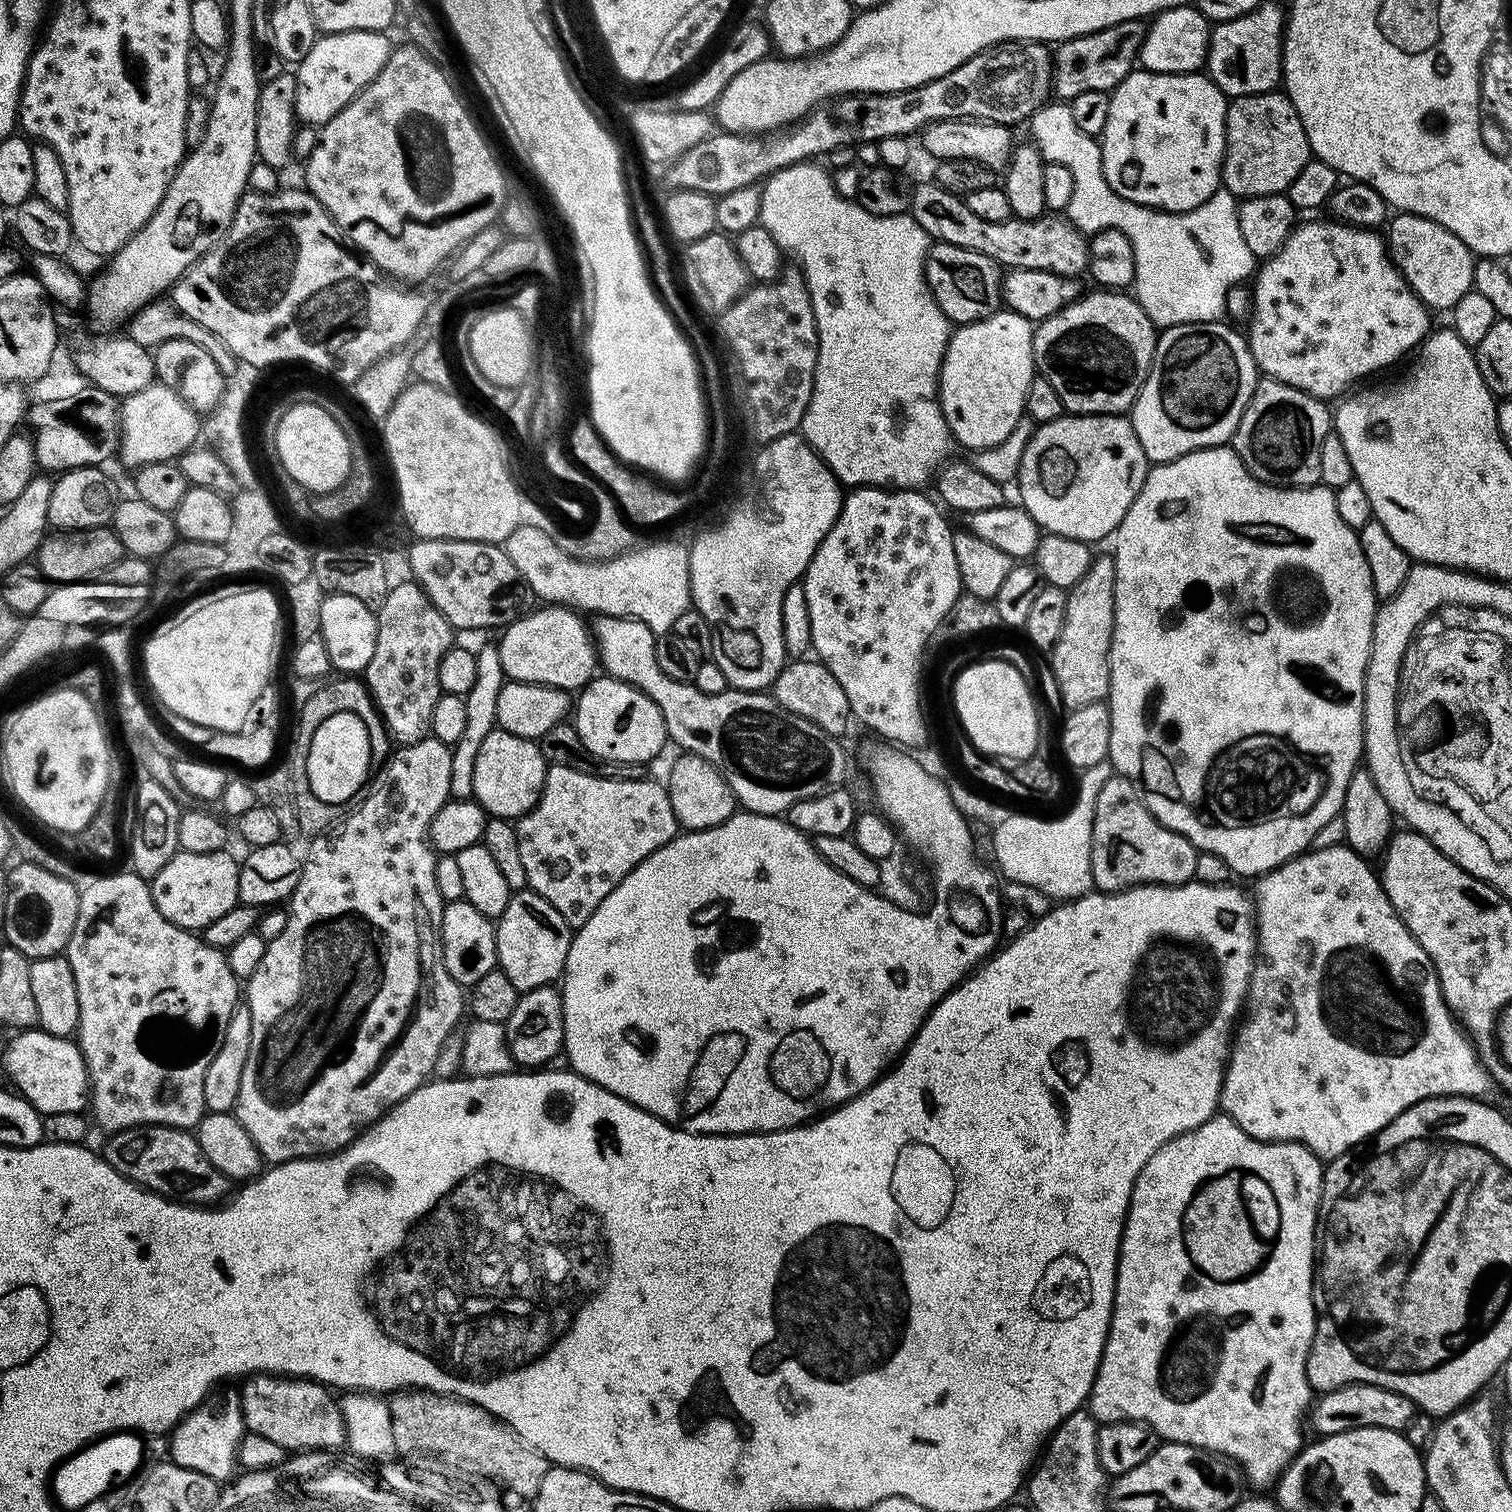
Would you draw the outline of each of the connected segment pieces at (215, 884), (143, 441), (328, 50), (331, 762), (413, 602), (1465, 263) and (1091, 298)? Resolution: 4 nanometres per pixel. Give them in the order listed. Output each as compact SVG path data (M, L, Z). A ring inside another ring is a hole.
M178 851L150 882L152 897L162 916L180 928L196 932L232 909L238 902L240 864L228 853Z
M153 382L138 394L123 397L118 404L118 460L129 470L144 467L146 464L162 464L175 461L197 443L201 435L201 417L182 399L171 383Z
M329 32L317 38L294 72L297 80L295 119L308 126L323 126L342 111L367 84L378 78L382 66L386 66L394 47L393 41L386 37L384 32Z
M344 711L326 718L311 736L310 754L307 755L307 780L311 792L323 805L348 801L365 782L372 761L366 724L356 714Z
M411 578L401 584L393 583L375 613L378 638L374 642L374 658L370 658L362 676L388 725L391 739L400 746L413 744L429 735L431 716L442 695L438 666L442 654L453 647L454 629Z
M1409 212L1393 217L1392 225L1386 231L1386 240L1400 275L1408 281L1409 288L1429 309L1451 310L1458 298L1462 298L1462 294L1473 291L1472 278L1477 257L1468 249L1466 242L1462 242L1462 238L1450 234L1450 230L1438 226L1438 222L1430 218L1415 216Z
M1095 290L1087 296L1081 295L1064 308L1059 308L1054 315L1046 317L1045 320L1039 321L1035 325L1032 333L1032 361L1036 363L1036 372L1046 378L1046 382L1050 382L1050 386L1054 386L1054 390L1058 393L1058 398L1062 398L1065 409L1069 413L1079 414L1081 416L1118 416L1127 413L1131 409L1132 404L1136 401L1136 396L1140 392L1140 387L1144 385L1144 379L1148 377L1148 371L1152 368L1152 359L1156 353L1156 337L1158 329L1156 325L1150 322L1150 318L1146 314L1146 310L1142 310L1142 306L1131 295L1125 294L1120 290Z

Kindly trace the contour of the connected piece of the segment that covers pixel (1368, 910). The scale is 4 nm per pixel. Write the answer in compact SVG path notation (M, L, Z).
M1347 843L1332 844L1329 848L1316 848L1295 856L1293 860L1288 860L1281 868L1276 868L1273 872L1268 872L1265 876L1259 877L1255 881L1256 896L1254 892L1254 923L1256 926L1256 939L1258 941L1258 956L1262 961L1257 963L1252 969L1252 980L1248 984L1248 998L1246 1001L1246 1011L1242 1016L1242 1023L1239 1025L1238 1031L1235 1033L1231 1049L1228 1054L1228 1063L1224 1070L1224 1081L1220 1087L1220 1103L1223 1115L1228 1116L1242 1130L1246 1130L1246 1134L1250 1134L1255 1140L1270 1140L1273 1142L1291 1142L1294 1144L1305 1144L1315 1156L1321 1158L1331 1158L1340 1156L1342 1153L1353 1148L1355 1144L1363 1144L1365 1140L1371 1140L1377 1132L1383 1130L1394 1118L1398 1118L1398 1114L1402 1114L1402 1110L1406 1110L1410 1106L1414 1106L1418 1102L1422 1102L1426 1098L1434 1098L1435 1096L1470 1096L1473 1098L1487 1097L1488 1088L1490 1089L1490 1077L1485 1068L1480 1065L1480 1060L1476 1057L1476 1049L1472 1047L1472 1041L1468 1039L1465 1029L1461 1028L1456 1017L1446 1006L1444 995L1440 989L1438 982L1438 974L1434 970L1434 966L1430 962L1430 958L1426 954L1426 950L1422 950L1422 946L1418 946L1418 942L1410 934L1410 930L1406 930L1406 926L1398 918L1398 914L1394 910L1394 906L1390 906L1390 902L1384 893L1384 887L1380 884L1380 877L1374 871L1365 857L1359 856L1353 848L1348 847Z

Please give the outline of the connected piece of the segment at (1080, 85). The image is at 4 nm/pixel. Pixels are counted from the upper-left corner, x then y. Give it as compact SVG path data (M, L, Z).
M1143 19L1123 20L1109 28L1057 43L1052 61L1053 93L1064 102L1076 102L1087 92L1111 93L1137 67L1145 31Z

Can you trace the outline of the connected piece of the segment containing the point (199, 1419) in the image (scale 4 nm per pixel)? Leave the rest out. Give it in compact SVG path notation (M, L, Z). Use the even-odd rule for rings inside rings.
M230 1402L225 1408L209 1407L203 1403L200 1407L189 1412L170 1433L172 1439L171 1463L179 1468L188 1468L191 1472L202 1474L209 1481L231 1481L234 1476L232 1467L237 1467L237 1451L240 1445L236 1437L236 1409L237 1403Z

